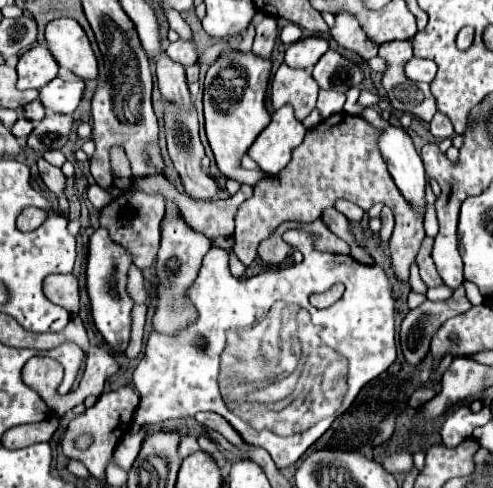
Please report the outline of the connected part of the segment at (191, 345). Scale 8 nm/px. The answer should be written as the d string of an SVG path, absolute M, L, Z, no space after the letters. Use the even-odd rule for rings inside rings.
M290 229L282 238L303 253L304 260L288 268L264 270L252 278L234 278L229 269L229 253L212 246L203 259L200 280L190 288L190 300L194 300L200 314L198 324L186 328L178 340L152 332L144 356L134 370L134 386L140 392L140 406L134 414L138 426L194 416L200 410L216 412L230 422L248 446L268 450L274 464L284 470L296 464L330 428L340 410L344 412L354 402L366 382L380 376L396 360L394 298L384 270L380 266L360 264L352 256L318 252L314 250L313 236L305 231ZM338 282L346 286L346 292L334 306L318 310L308 302L310 294L324 292ZM298 426L307 429L298 433Z

